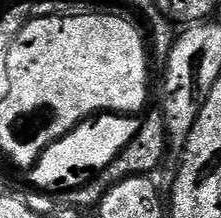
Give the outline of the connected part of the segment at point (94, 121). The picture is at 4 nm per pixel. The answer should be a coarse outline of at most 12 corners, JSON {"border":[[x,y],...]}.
{"border":[[94,109],[27,170],[58,194],[83,187],[129,145],[142,117]]}

